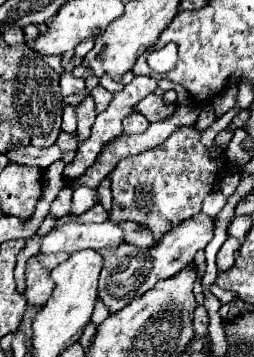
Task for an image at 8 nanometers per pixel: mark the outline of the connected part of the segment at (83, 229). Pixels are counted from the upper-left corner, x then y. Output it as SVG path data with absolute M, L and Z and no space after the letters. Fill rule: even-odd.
M106 220L102 224L64 224L46 234L40 252L74 254L86 248L100 250L118 244L124 244L124 230L112 220Z

